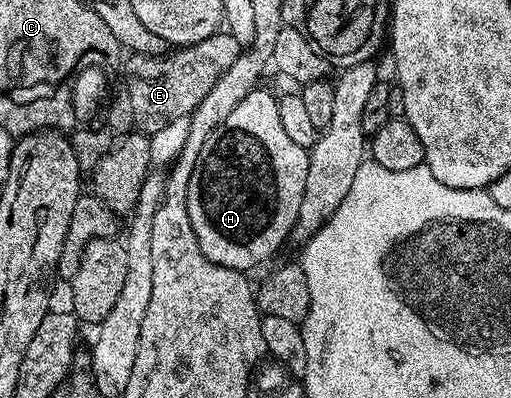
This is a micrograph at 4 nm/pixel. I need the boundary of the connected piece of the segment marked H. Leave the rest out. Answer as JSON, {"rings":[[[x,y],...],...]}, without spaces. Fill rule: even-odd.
{"rings":[[[264,87],[252,89],[243,99],[243,103],[239,103],[239,107],[235,107],[235,111],[231,111],[231,115],[227,115],[227,119],[223,123],[219,123],[219,127],[215,127],[215,131],[211,131],[211,135],[207,135],[207,143],[203,143],[203,151],[199,151],[195,171],[191,171],[191,183],[187,187],[187,215],[191,215],[191,227],[195,227],[195,239],[199,239],[199,251],[203,251],[203,255],[207,255],[207,259],[211,259],[211,263],[219,263],[223,267],[232,269],[250,271],[249,269],[255,268],[256,265],[263,264],[285,240],[287,242],[290,240],[293,225],[299,215],[299,203],[303,203],[303,187],[307,187],[308,166],[309,150],[299,147],[299,143],[294,143],[287,136],[287,130],[279,120],[277,97],[269,94]]]}

